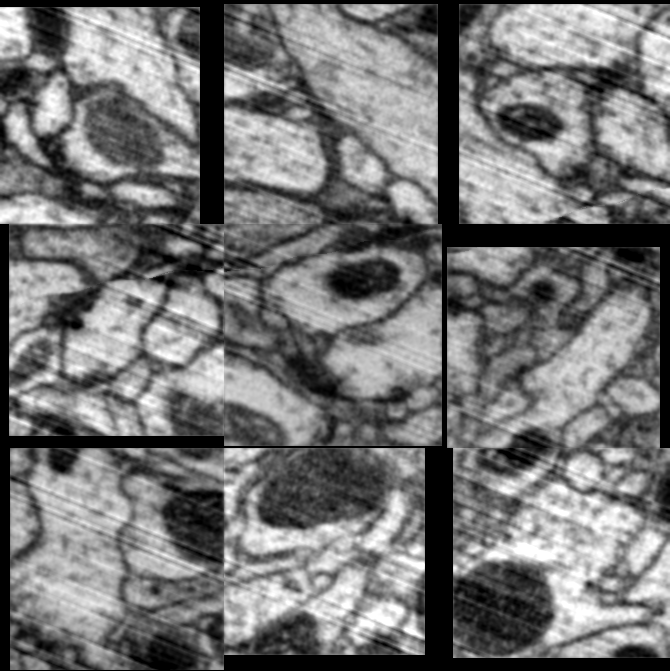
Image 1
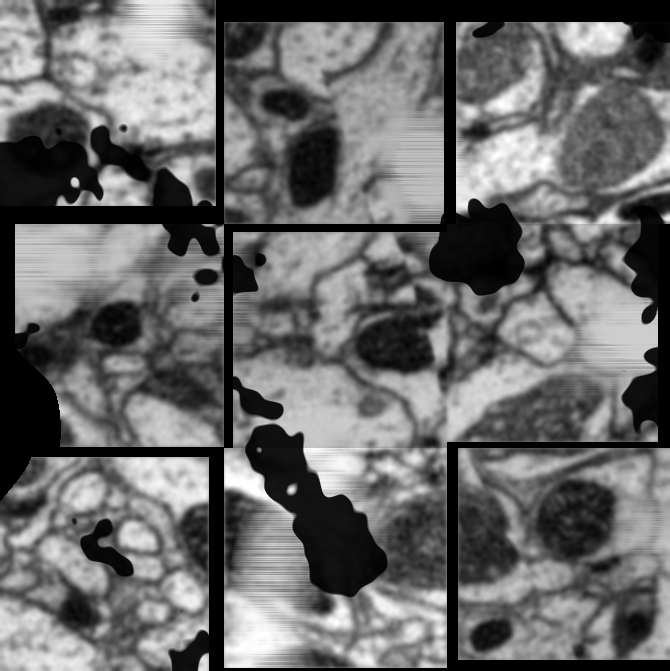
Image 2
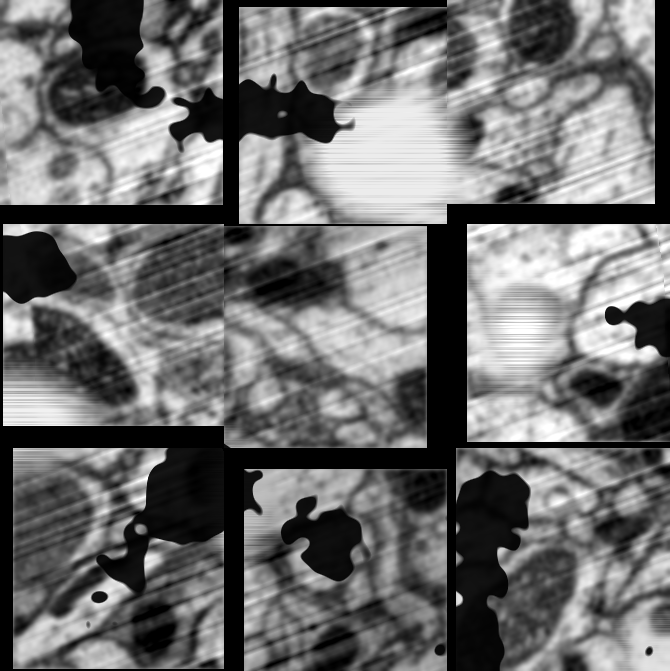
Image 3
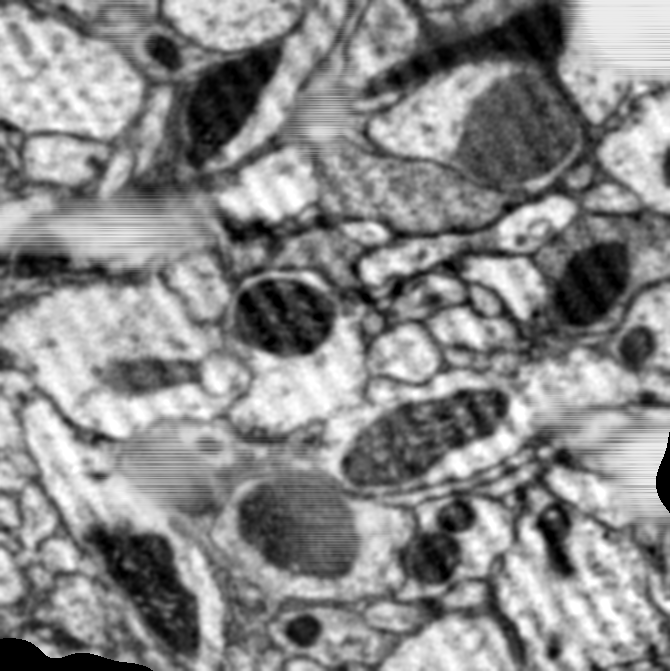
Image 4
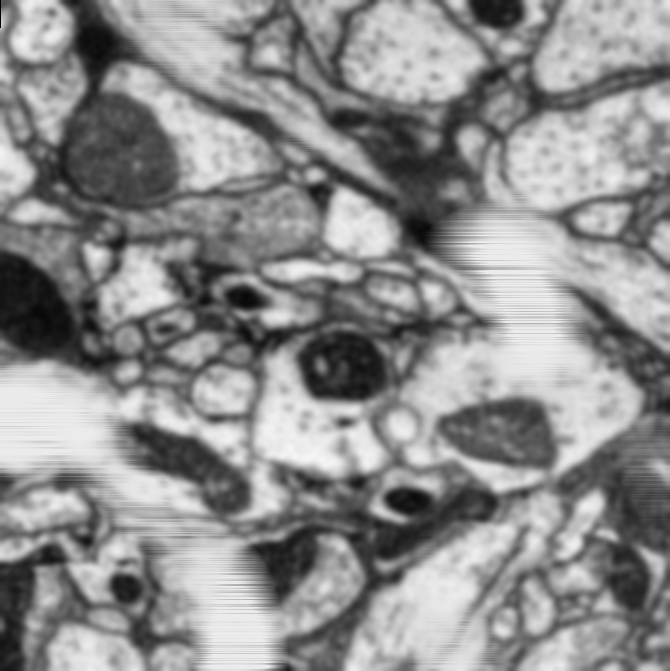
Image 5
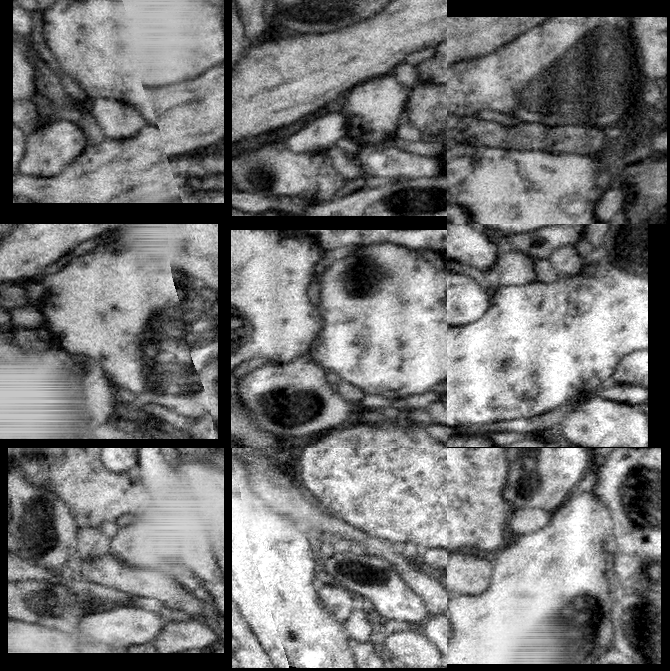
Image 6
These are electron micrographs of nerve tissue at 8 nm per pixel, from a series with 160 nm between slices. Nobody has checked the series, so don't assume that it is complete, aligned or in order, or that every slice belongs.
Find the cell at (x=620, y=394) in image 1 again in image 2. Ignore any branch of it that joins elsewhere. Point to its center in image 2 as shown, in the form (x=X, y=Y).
(x=85, y=494)

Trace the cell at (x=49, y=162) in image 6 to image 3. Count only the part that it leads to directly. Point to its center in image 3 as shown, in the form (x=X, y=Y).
(x=252, y=586)

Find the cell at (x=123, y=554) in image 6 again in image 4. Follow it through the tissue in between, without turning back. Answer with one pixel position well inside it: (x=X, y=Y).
(x=40, y=518)

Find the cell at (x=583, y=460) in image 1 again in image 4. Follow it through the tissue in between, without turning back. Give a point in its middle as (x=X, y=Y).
(x=59, y=555)

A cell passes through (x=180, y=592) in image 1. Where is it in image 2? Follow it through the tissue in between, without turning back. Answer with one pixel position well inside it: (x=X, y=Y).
(x=620, y=575)

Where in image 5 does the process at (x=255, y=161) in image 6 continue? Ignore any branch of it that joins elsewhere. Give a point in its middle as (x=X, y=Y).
(x=439, y=299)

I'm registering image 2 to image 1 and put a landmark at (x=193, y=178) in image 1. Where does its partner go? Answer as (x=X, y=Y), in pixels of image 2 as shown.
(x=540, y=200)

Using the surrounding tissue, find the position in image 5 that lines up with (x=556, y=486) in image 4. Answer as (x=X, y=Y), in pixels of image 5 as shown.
(x=54, y=507)

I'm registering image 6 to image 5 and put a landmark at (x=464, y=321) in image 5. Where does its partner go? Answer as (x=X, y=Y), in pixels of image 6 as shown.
(x=251, y=208)

